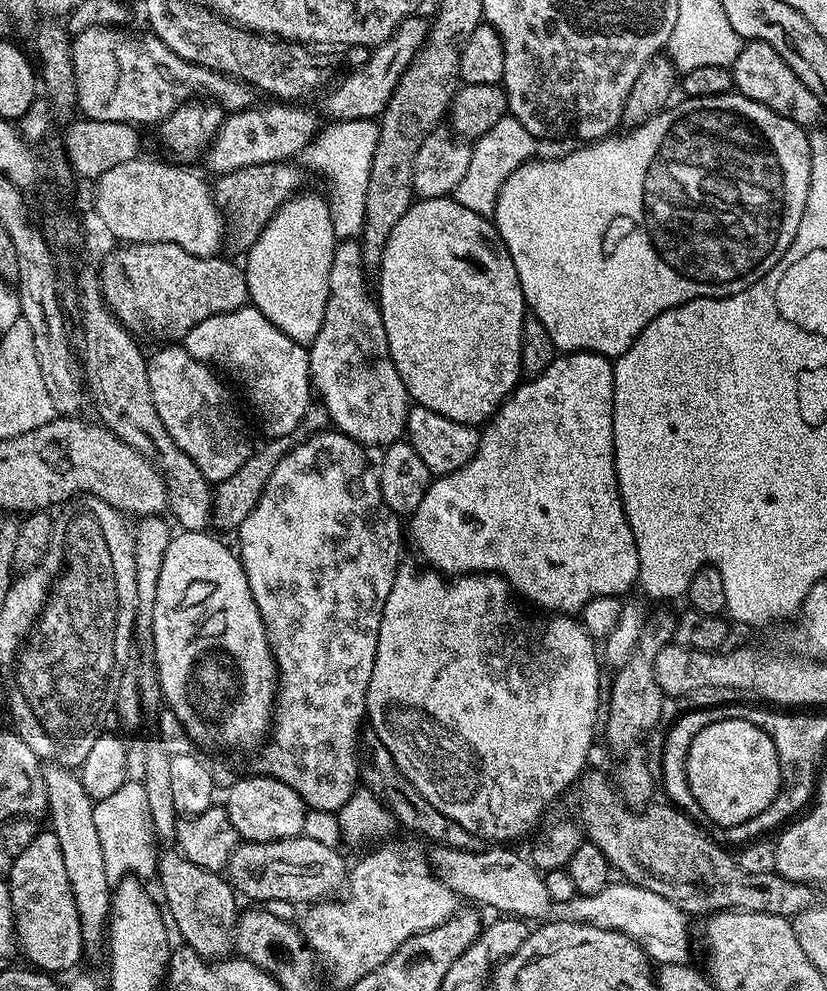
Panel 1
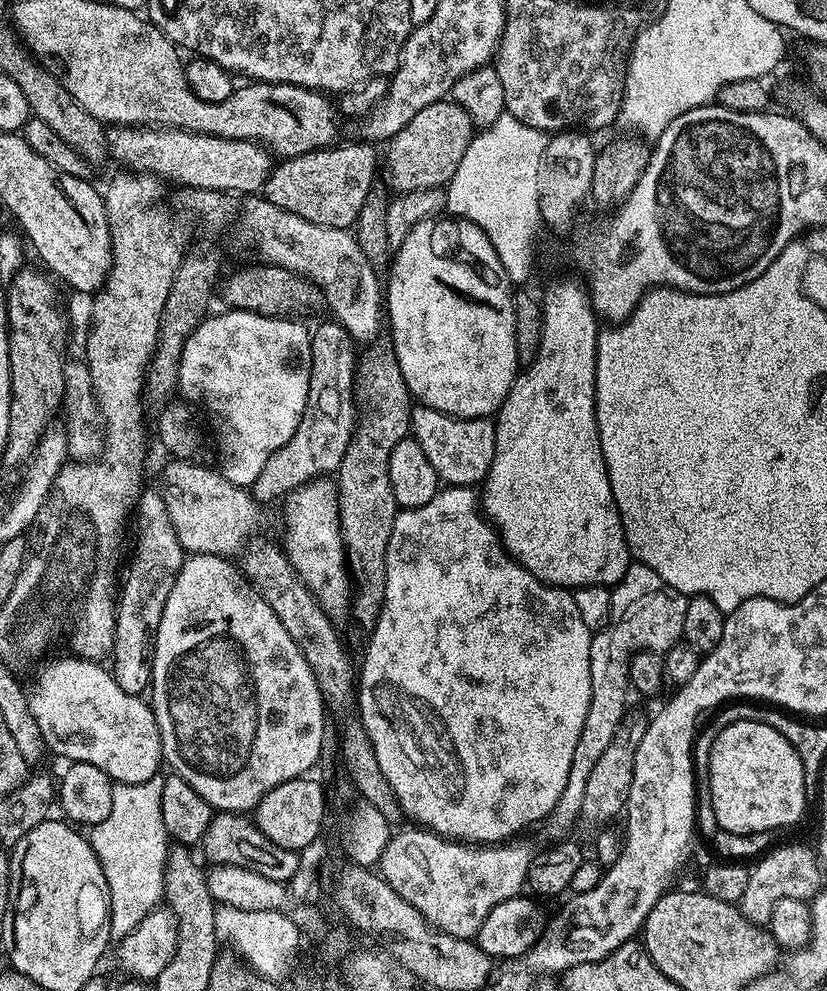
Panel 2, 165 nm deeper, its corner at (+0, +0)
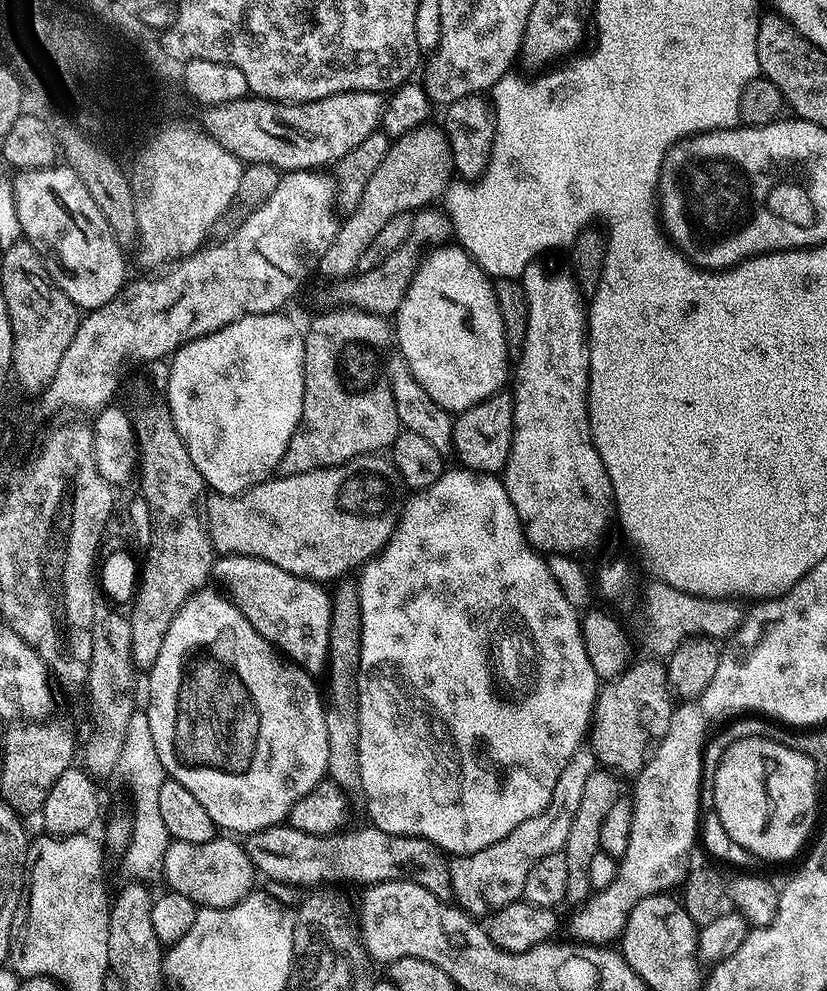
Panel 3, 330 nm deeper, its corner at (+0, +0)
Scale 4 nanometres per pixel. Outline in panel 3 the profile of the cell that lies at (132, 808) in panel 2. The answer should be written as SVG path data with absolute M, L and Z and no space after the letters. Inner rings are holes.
M137 708L126 726L126 740L123 742L122 755L119 759L118 770L132 782L134 798L132 802L135 808L135 834L132 835L131 846L126 854L127 859L136 862L136 868L140 872L156 873L163 867L165 852L171 844L171 836L163 825L162 814L158 807L158 790L162 788L162 782L168 778L167 772L154 750L153 735L150 732L150 720L147 711Z

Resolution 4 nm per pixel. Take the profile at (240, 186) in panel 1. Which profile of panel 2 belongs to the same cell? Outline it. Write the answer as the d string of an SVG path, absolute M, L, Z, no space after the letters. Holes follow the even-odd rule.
M355 142L319 148L317 152L307 152L301 156L289 156L281 159L268 175L268 181L262 189L263 199L274 206L286 210L290 214L298 214L298 218L306 218L306 222L314 222L331 228L351 229L356 223L358 214L368 196L373 195L372 183L376 180L376 148L372 142Z

